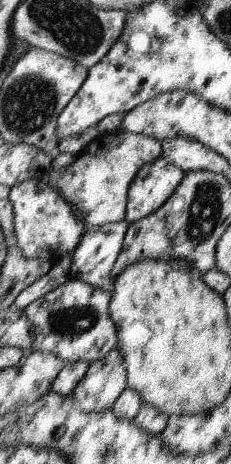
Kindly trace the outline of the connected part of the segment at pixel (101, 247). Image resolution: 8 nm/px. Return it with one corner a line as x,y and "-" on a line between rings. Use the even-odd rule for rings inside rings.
123,220
87,227
72,253
69,279
85,280
98,288
109,283
111,268
123,249
128,225

